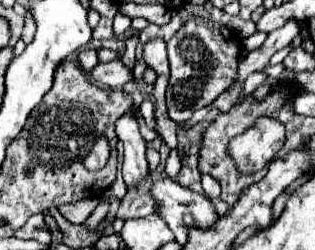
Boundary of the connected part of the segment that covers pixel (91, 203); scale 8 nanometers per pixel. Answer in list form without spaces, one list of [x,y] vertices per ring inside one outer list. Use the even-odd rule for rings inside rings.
[[[99,197],[83,198],[74,204],[64,204],[58,209],[65,214],[67,210],[67,220],[74,225],[82,225],[84,221],[91,215],[99,204]],[[70,217],[70,218],[69,218]]]

